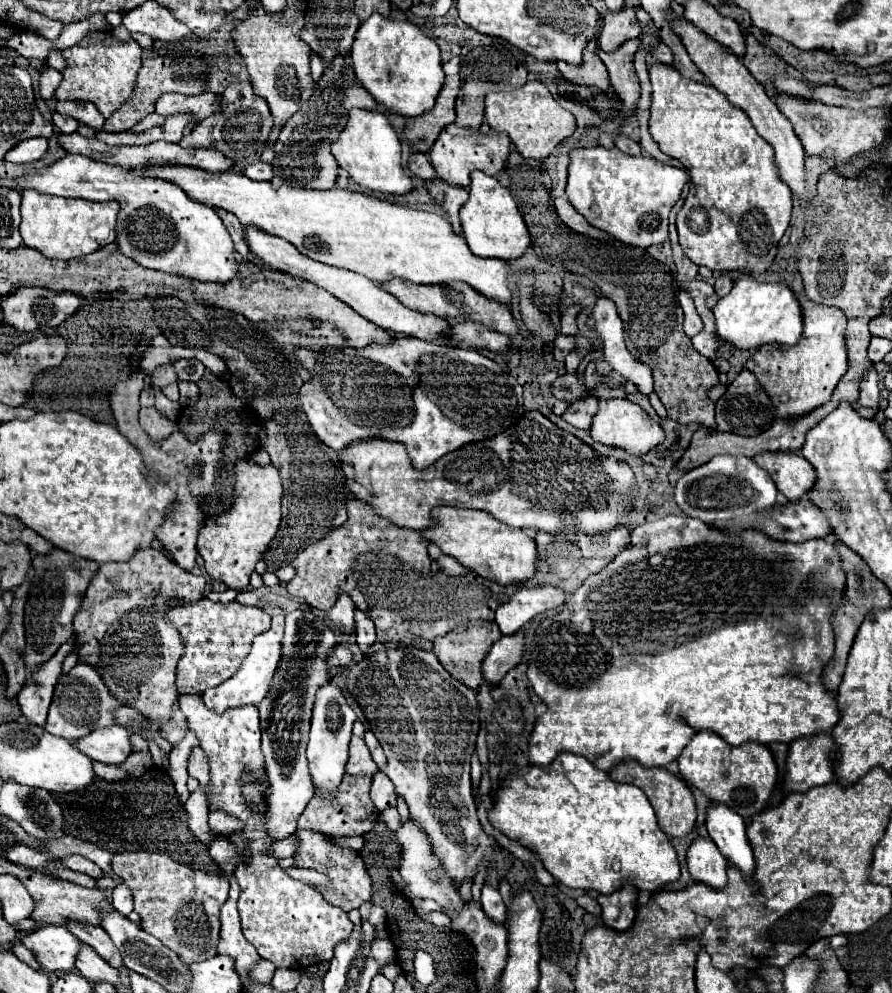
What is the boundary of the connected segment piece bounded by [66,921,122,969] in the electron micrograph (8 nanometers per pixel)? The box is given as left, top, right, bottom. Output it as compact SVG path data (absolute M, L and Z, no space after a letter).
M66 923L66 927L78 937L82 939L82 943L90 945L106 963L110 963L112 967L120 969L122 967L122 957L120 951L114 947L112 939L106 935L106 931L102 927L94 927L94 925L84 925L84 923Z

